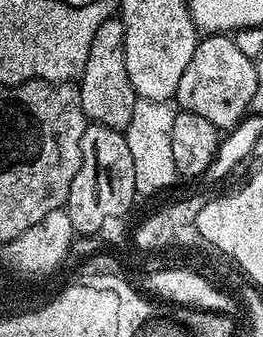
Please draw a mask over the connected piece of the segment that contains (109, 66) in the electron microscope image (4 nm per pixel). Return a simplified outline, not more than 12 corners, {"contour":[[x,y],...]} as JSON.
{"contour":[[122,19],[101,22],[77,81],[88,121],[129,126]]}

